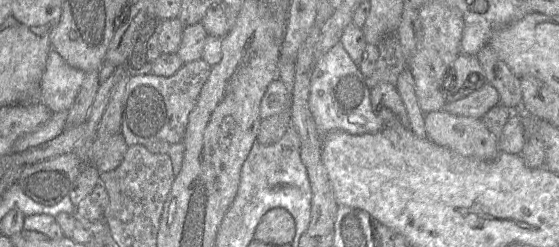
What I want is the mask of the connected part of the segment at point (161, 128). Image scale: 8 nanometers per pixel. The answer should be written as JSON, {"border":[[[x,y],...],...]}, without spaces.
{"border":[[[202,58],[184,64],[174,75],[158,76],[153,73],[130,76],[123,98],[120,132],[128,146],[164,140],[171,144],[183,141],[189,114],[196,106],[200,91],[211,72],[211,66]]]}

